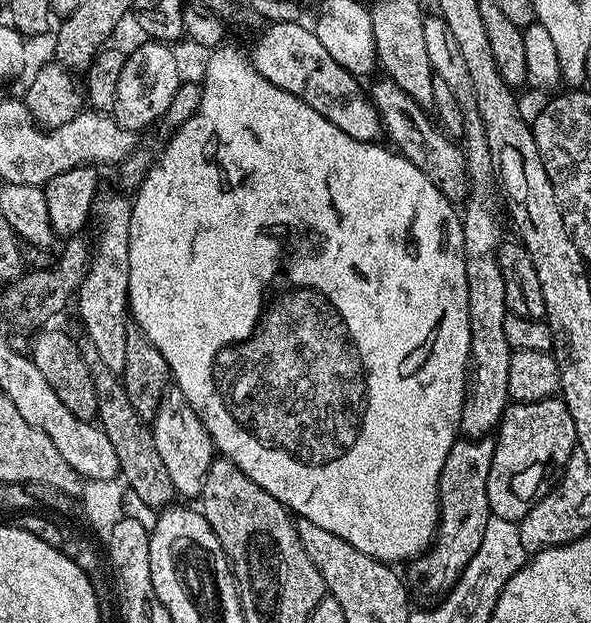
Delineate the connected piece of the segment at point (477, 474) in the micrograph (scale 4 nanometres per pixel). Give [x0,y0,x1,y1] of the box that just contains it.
[412,438,494,598]

